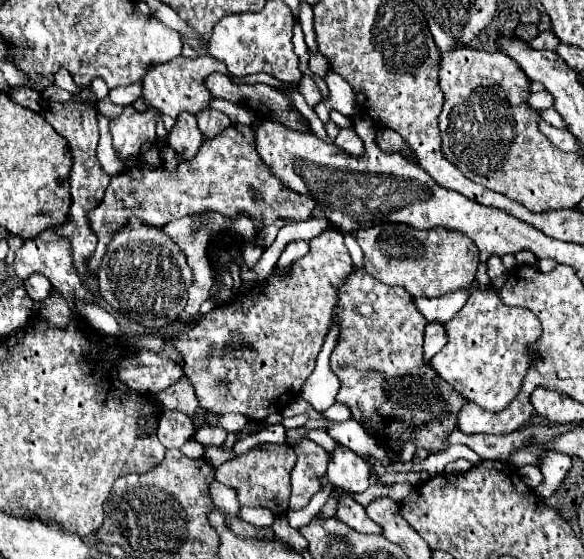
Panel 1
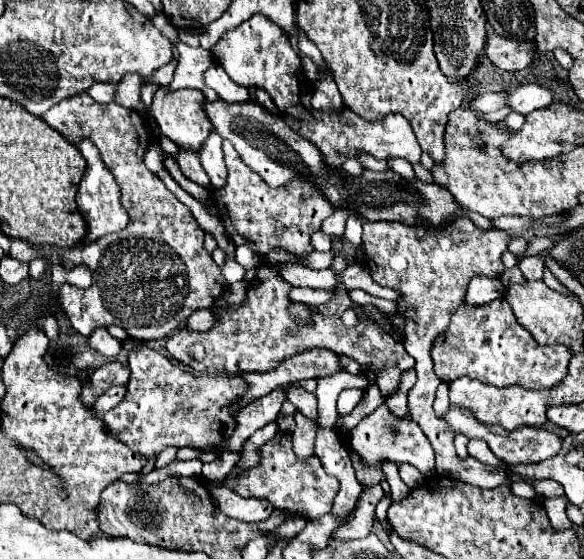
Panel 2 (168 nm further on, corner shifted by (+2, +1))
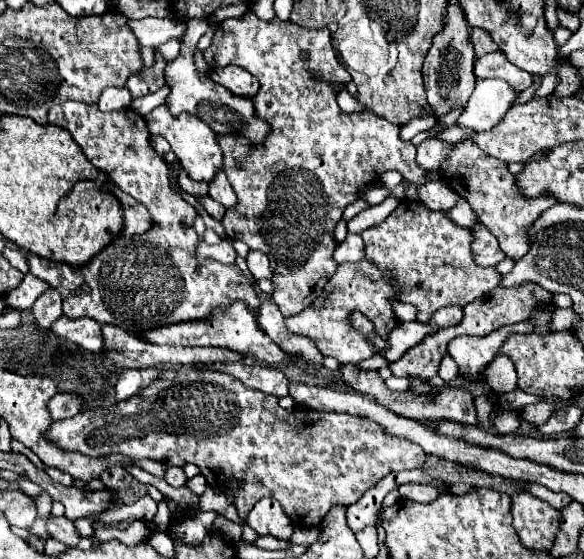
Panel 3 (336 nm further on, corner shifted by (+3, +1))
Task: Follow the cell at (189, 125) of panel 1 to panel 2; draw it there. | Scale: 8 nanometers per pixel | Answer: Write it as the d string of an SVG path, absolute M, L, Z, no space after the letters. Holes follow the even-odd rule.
M179 149L177 163L179 163L181 171L185 173L185 177L189 177L191 181L195 181L195 183L199 183L203 187L209 187L209 177L207 177L205 169L201 167L197 153L193 153L189 149Z

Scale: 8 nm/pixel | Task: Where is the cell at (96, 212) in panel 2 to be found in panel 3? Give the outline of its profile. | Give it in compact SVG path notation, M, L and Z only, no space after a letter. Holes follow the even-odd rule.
M110 183L108 189L112 193L118 193L116 197L124 205L124 235L128 235L128 237L142 235L154 227L152 215L148 213L148 209L144 209L142 203L132 199L128 193L122 193L122 189L118 189L114 183Z

